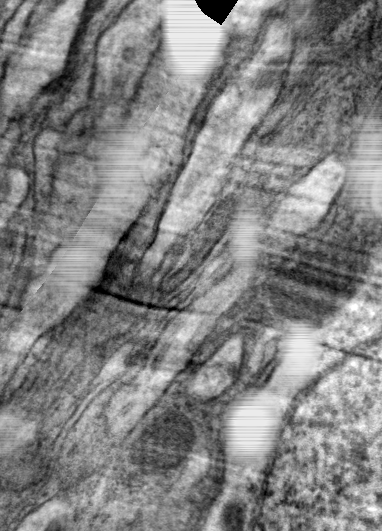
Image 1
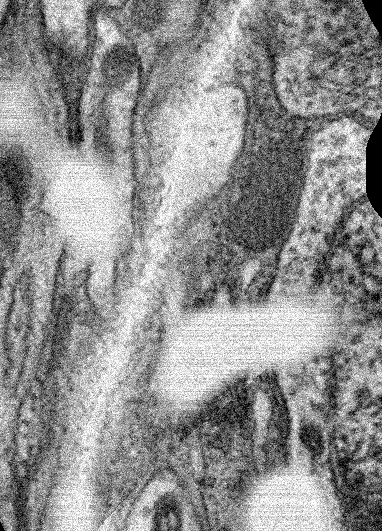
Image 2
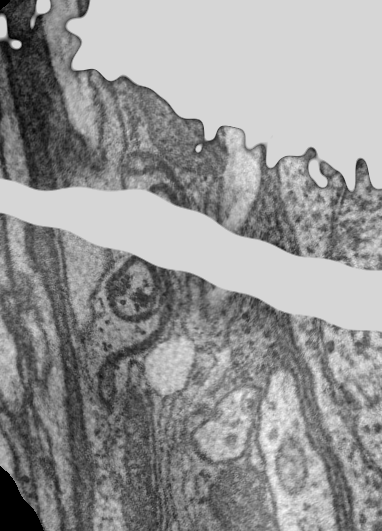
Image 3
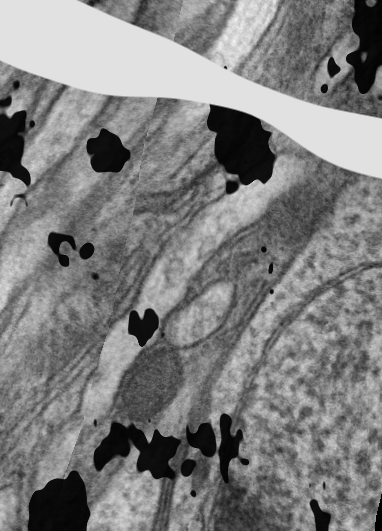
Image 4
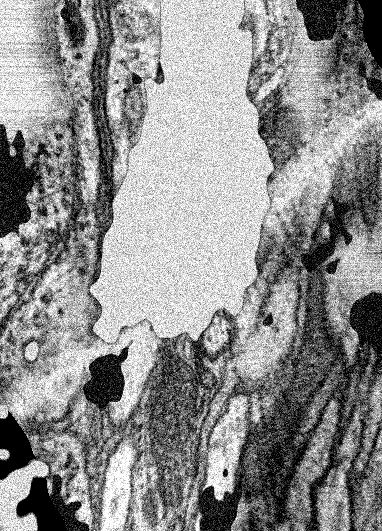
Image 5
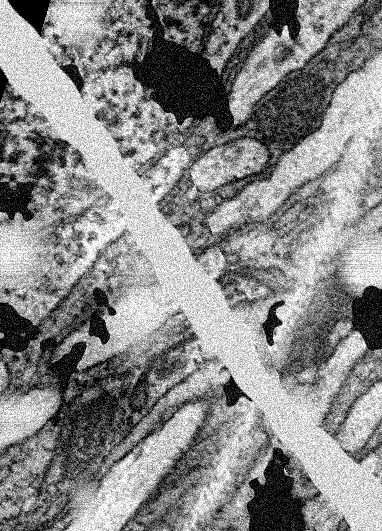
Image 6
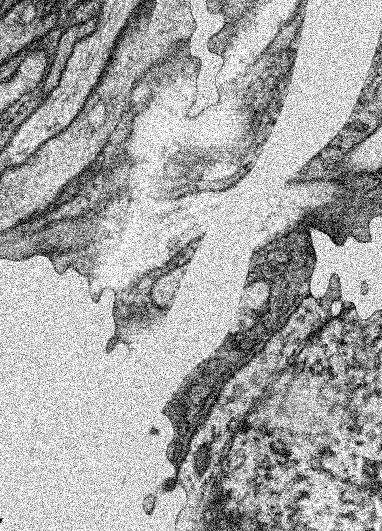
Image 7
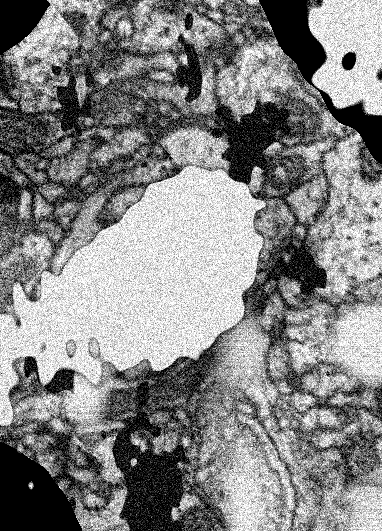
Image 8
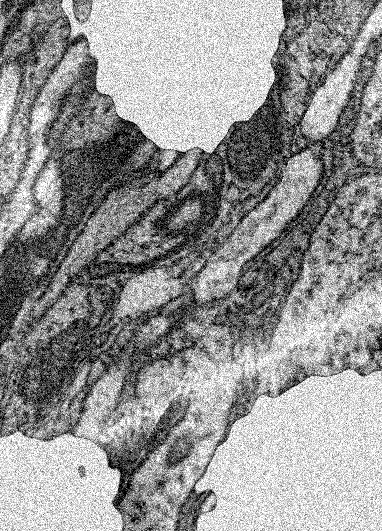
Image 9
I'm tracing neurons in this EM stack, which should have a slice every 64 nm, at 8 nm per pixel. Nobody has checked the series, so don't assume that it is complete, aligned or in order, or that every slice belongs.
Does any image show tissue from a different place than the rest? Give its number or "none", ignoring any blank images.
8

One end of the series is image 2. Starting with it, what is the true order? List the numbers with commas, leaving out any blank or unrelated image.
2, 1, 7, 4, 6, 9, 5, 3

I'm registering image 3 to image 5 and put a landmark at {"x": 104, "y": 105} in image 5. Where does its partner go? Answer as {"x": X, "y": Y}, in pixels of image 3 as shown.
{"x": 329, "y": 470}

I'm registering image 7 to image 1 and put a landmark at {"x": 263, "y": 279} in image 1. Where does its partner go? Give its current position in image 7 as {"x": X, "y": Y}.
{"x": 298, "y": 221}

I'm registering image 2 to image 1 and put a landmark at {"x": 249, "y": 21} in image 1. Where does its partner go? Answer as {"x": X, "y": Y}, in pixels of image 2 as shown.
{"x": 72, "y": 13}

